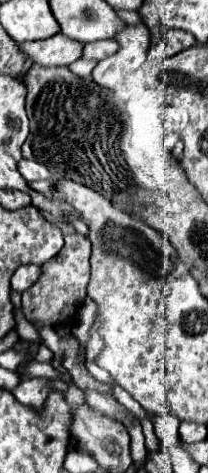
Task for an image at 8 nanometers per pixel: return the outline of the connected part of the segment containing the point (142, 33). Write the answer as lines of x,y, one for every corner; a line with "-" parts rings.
144,24
126,26
126,30
122,30
114,40
120,44
120,50
110,58
100,60
92,70
92,80
102,88
112,88
118,78
140,68
150,48
150,32

